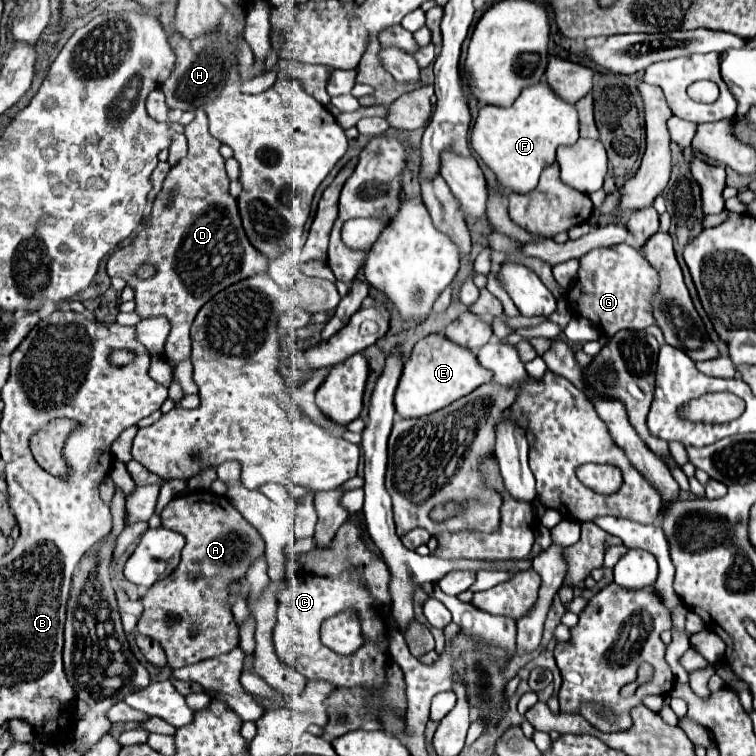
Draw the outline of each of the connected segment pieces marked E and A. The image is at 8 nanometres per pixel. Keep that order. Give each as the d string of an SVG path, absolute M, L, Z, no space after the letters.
M441 333L429 335L415 345L407 365L403 367L403 375L399 379L393 405L401 419L419 419L469 395L479 385L489 383L491 379L493 375L489 375L489 371L479 367L473 351L449 343Z
M193 491L179 495L161 511L163 525L169 529L177 529L187 543L181 553L179 567L163 581L149 587L149 591L141 597L143 615L137 623L137 631L153 641L157 641L169 661L171 669L179 669L191 663L199 663L203 659L213 659L233 651L239 645L239 627L229 609L227 589L233 581L245 577L253 559L265 553L265 543L245 519L241 519L239 511L227 501L227 497L213 495L211 491Z

